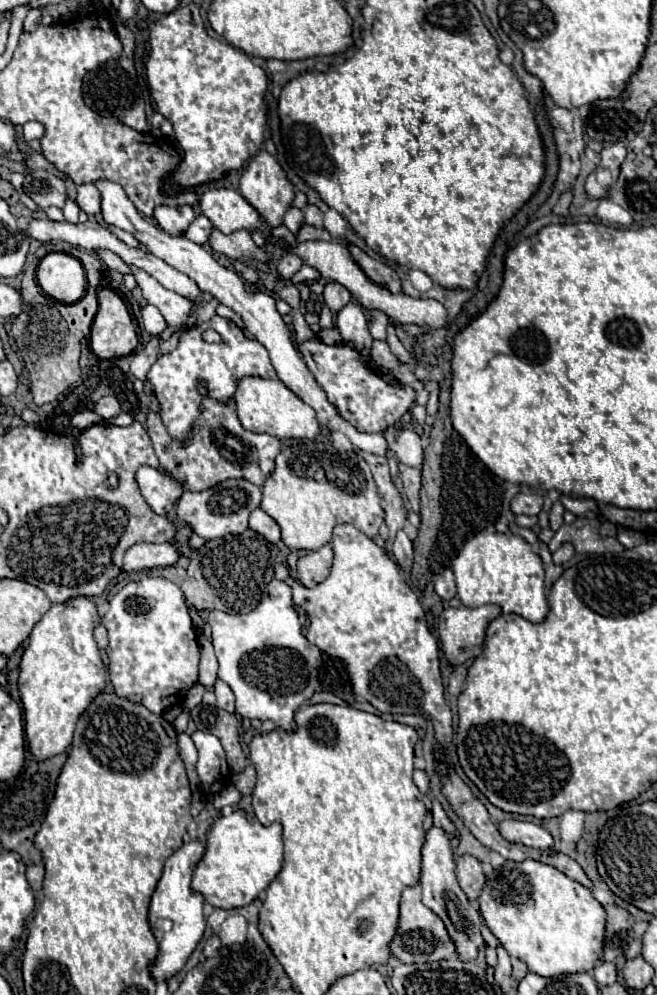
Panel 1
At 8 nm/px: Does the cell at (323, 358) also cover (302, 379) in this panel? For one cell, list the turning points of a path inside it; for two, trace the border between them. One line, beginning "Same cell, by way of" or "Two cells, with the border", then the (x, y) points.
Two cells, with the border (296, 341), (297, 349), (303, 356), (305, 363), (308, 364), (316, 382), (324, 388), (330, 402), (334, 404)

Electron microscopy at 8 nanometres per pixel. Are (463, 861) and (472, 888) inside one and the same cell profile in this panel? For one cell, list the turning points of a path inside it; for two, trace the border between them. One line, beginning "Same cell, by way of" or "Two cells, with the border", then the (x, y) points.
Same cell, by way of (467, 877)

